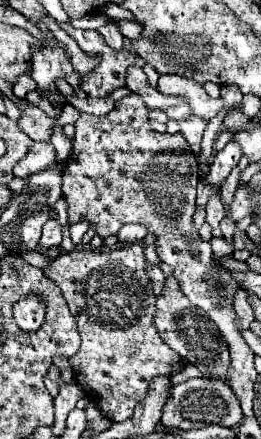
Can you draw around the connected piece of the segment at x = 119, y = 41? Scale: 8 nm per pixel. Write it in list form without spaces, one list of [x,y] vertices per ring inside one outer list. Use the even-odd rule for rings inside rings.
[[[107,23],[103,27],[99,27],[99,33],[105,37],[105,43],[113,49],[121,49],[123,47],[123,35],[119,31],[119,25],[117,23]]]

